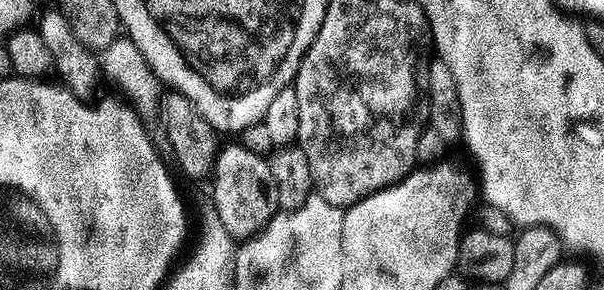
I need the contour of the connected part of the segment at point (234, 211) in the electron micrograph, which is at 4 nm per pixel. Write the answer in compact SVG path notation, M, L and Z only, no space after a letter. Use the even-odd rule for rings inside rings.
M238 143L219 146L209 183L210 195L214 198L213 214L217 215L231 239L250 239L271 219L272 206L266 192L266 159L262 155L260 157Z

